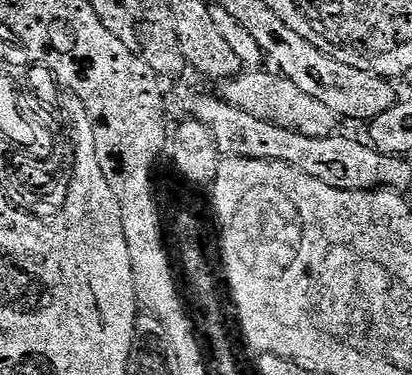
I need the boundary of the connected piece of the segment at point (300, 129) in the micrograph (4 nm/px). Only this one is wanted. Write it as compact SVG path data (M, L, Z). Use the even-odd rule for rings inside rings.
M243 70L241 73L221 80L221 98L244 113L252 113L252 117L260 117L260 121L268 121L272 125L280 125L280 129L292 129L296 133L304 133L304 137L320 137L324 133L322 115L324 109L316 97L308 97L302 89L292 85L281 74L269 75L266 71Z

